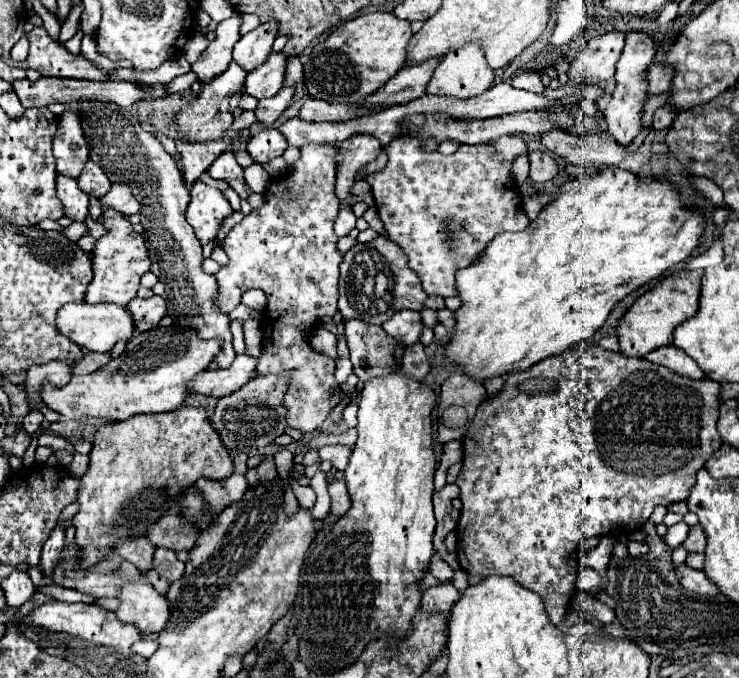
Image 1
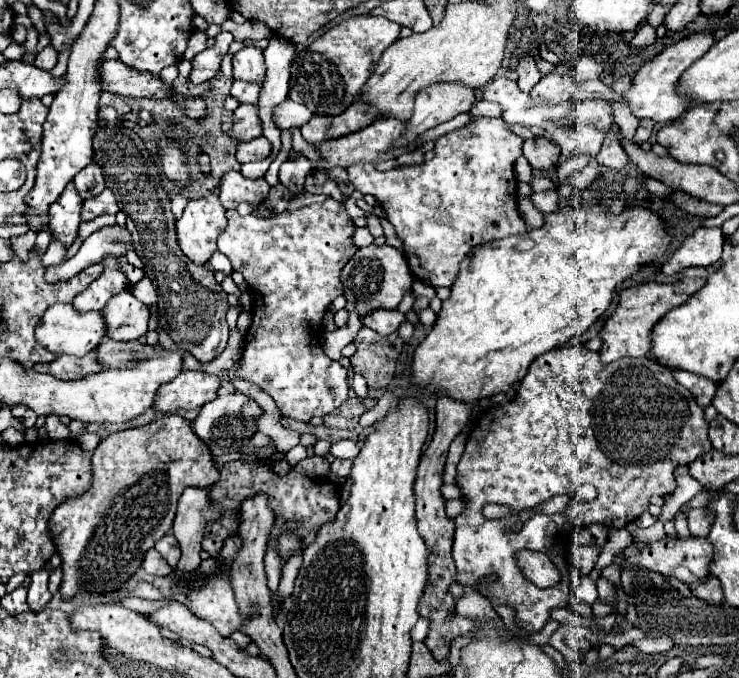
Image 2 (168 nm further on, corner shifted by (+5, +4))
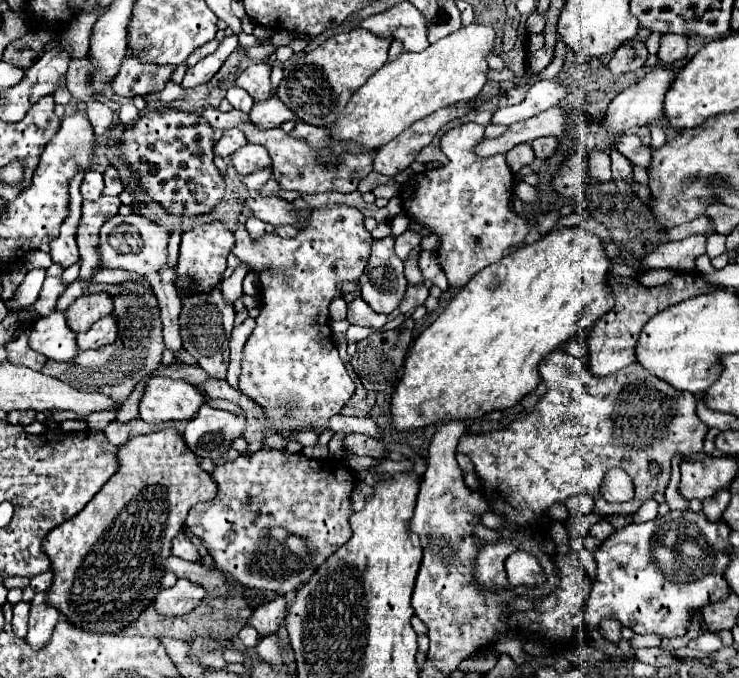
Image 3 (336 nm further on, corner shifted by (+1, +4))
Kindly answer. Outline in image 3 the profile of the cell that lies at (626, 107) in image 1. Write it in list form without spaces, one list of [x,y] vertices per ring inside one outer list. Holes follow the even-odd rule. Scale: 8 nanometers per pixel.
[[[612,150],[610,158],[612,158],[612,178],[614,180],[626,180],[632,176],[632,164],[628,162],[628,158],[624,158],[618,150]]]

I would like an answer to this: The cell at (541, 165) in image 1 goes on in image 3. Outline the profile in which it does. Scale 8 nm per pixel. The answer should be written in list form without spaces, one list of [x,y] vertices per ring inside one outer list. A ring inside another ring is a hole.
[[[554,136],[536,138],[536,140],[532,142],[534,154],[536,154],[536,158],[540,158],[540,160],[546,160],[548,156],[552,156],[552,154],[554,154],[554,150],[556,150],[556,146],[558,146],[558,140],[556,140]]]

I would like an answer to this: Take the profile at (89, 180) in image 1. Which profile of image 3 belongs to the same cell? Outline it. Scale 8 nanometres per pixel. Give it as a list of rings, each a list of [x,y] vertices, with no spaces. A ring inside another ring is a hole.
[[[88,170],[80,186],[80,194],[84,196],[84,200],[96,200],[102,194],[102,188],[104,188],[102,174],[96,170]]]

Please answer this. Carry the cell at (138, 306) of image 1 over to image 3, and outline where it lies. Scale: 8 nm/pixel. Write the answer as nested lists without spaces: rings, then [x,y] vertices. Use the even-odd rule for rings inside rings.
[[[108,314],[106,318],[98,320],[88,332],[80,332],[76,334],[76,344],[78,344],[78,350],[84,352],[84,350],[96,350],[100,346],[106,346],[106,344],[112,344],[118,336],[118,326],[114,322],[114,316]]]

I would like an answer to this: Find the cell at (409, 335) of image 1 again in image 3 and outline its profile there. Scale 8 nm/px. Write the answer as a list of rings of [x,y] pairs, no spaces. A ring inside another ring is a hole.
[[[356,296],[348,304],[348,318],[346,320],[350,324],[370,326],[370,328],[382,328],[386,324],[386,316],[384,314],[376,314],[360,296]]]

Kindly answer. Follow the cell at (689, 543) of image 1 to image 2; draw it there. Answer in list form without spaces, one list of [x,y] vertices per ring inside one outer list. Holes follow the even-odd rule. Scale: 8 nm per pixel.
[[[694,508],[688,512],[688,530],[694,538],[706,538],[710,532],[712,518],[704,508]]]

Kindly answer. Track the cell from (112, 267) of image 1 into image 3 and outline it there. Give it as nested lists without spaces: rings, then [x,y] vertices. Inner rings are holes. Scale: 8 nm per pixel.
[[[82,294],[80,298],[76,298],[68,306],[68,310],[64,314],[66,314],[66,322],[68,322],[70,330],[86,332],[86,330],[90,330],[90,326],[94,322],[108,316],[110,312],[112,312],[112,296],[108,296],[108,294],[86,296],[86,294]]]

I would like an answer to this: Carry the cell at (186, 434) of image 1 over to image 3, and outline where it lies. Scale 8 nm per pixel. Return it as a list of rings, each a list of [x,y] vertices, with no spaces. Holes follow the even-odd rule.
[[[174,428],[136,436],[128,444],[120,446],[116,456],[120,460],[118,472],[80,514],[50,530],[42,544],[54,574],[46,604],[58,608],[68,622],[74,622],[74,626],[102,634],[118,634],[126,624],[136,622],[138,616],[156,600],[166,572],[162,570],[162,562],[172,554],[172,538],[182,530],[188,510],[198,502],[212,500],[218,490],[210,474],[198,466],[198,458]]]

